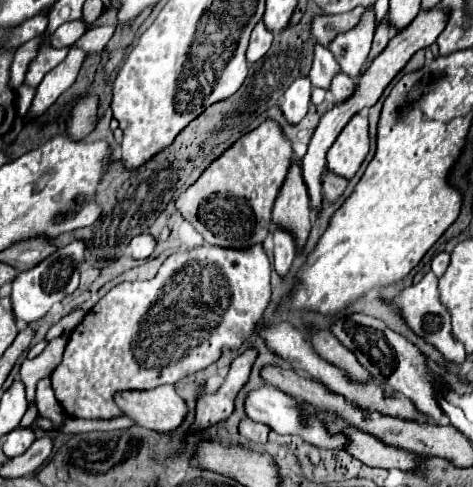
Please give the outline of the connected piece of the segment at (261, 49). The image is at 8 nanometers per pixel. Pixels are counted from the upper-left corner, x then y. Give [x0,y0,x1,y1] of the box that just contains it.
[246,21,272,63]

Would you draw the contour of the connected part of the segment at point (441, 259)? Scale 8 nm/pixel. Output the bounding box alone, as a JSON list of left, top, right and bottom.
[431,252,450,277]

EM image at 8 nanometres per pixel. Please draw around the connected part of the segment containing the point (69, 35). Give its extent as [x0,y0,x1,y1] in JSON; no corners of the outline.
[50,21,86,47]

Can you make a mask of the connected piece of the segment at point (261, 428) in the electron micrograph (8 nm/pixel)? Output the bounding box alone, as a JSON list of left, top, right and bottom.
[240,417,270,443]

